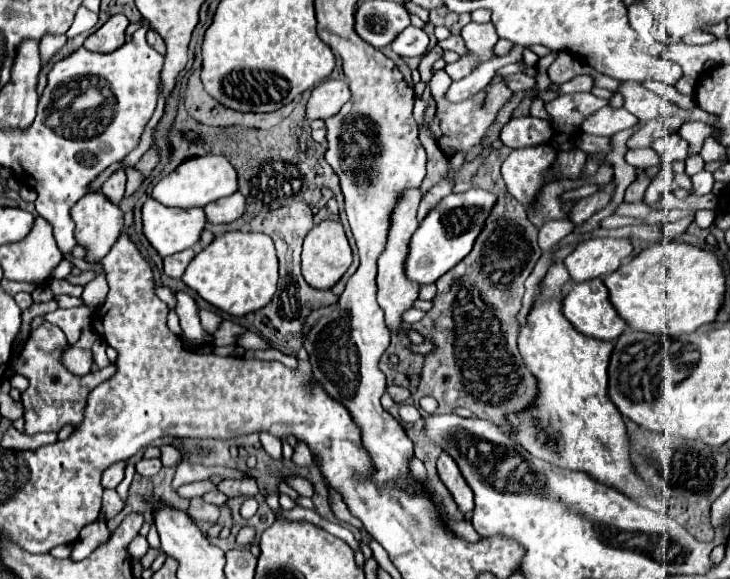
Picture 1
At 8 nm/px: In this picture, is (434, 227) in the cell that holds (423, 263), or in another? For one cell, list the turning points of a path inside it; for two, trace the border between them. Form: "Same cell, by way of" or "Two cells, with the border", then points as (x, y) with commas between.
Same cell, by way of (423, 245)

